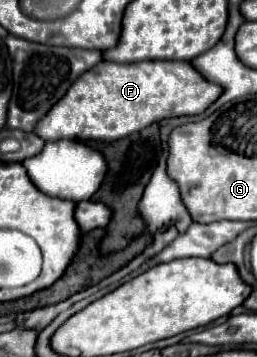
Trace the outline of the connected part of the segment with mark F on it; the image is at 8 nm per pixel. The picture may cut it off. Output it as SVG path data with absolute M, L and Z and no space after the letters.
M101 61L99 65L95 65L95 69L83 73L79 81L75 81L75 85L71 85L65 97L57 101L57 105L47 113L47 117L43 117L43 121L39 121L35 133L45 141L57 141L63 137L79 141L87 139L117 141L167 117L203 113L211 103L215 103L221 97L221 93L223 87L207 81L189 61L139 61L139 63Z

